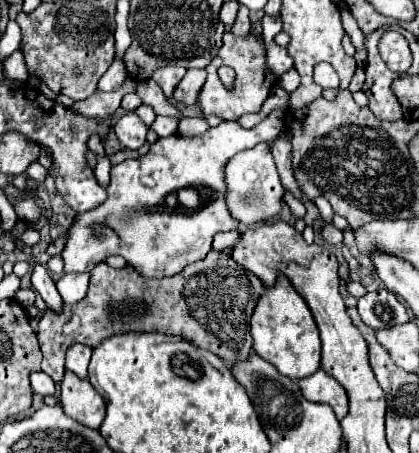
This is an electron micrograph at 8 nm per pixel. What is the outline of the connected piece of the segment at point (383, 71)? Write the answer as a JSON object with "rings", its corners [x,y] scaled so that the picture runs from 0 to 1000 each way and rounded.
{"rings":[[[912,57],[912,62],[902,62],[902,66],[883,71],[883,75],[869,75],[869,102],[874,102],[874,110],[878,110],[878,137],[874,137],[874,181],[869,181],[864,199],[869,199],[869,203],[878,208],[878,216],[883,216],[883,243],[888,243],[907,265],[955,265],[955,260],[959,260],[955,221],[945,216],[945,208],[940,208],[936,194],[931,194],[936,181],[950,172],[950,163],[945,163],[945,159],[931,159],[931,155],[921,150],[916,132],[912,132],[907,119],[902,119],[902,106],[897,106],[897,97],[902,97],[907,75],[916,71],[916,62],[926,62],[926,57]]]}

